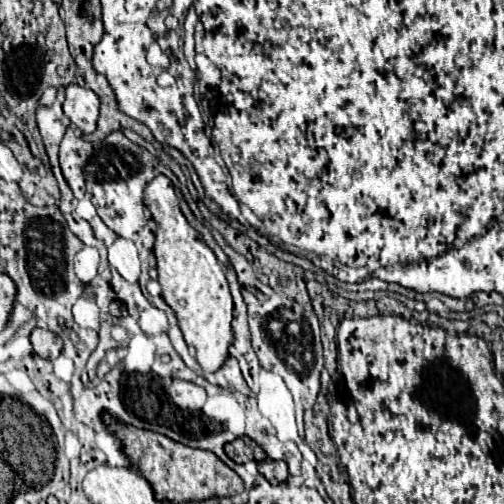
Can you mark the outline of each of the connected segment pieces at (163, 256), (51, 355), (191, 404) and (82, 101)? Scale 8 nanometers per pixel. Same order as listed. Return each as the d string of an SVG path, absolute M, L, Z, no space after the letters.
M157 175L147 185L143 201L153 215L153 221L159 225L155 231L157 241L153 253L157 257L157 273L163 287L163 299L175 311L179 329L185 335L185 343L195 347L197 363L203 367L203 371L217 371L227 361L227 349L233 341L233 299L224 267L201 239L201 235L183 217L179 199L173 191L173 183L165 175Z
M39 327L31 331L31 345L33 345L33 351L43 359L55 359L63 347L59 335L53 335L51 331L39 329Z
M173 379L171 387L169 387L169 395L173 399L173 403L181 409L201 409L205 405L205 389L191 383L191 381L183 381L183 379Z
M69 85L63 113L81 133L93 133L99 115L99 97L89 87Z

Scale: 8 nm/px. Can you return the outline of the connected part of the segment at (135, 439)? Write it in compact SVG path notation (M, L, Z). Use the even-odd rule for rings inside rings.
M105 415L105 425L121 439L125 455L133 461L135 469L141 471L141 475L153 485L157 499L183 503L183 501L201 501L201 499L223 497L223 495L233 497L243 493L241 477L211 451L185 447L161 433L153 433L137 427L125 427L115 419L109 419L109 415Z

